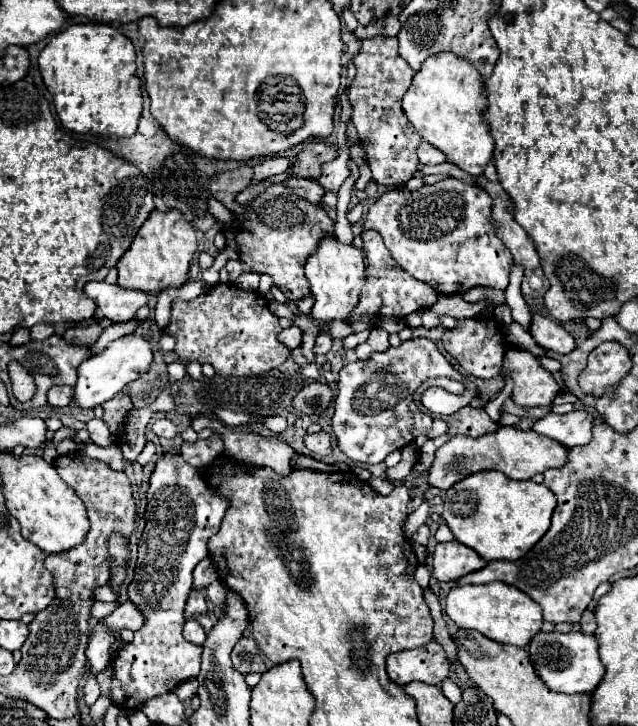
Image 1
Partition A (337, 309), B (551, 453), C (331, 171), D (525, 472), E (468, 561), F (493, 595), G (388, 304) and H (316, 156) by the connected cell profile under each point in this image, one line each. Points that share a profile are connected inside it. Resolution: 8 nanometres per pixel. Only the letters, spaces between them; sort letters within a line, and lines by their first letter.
A
B D
C
E
F
G
H

